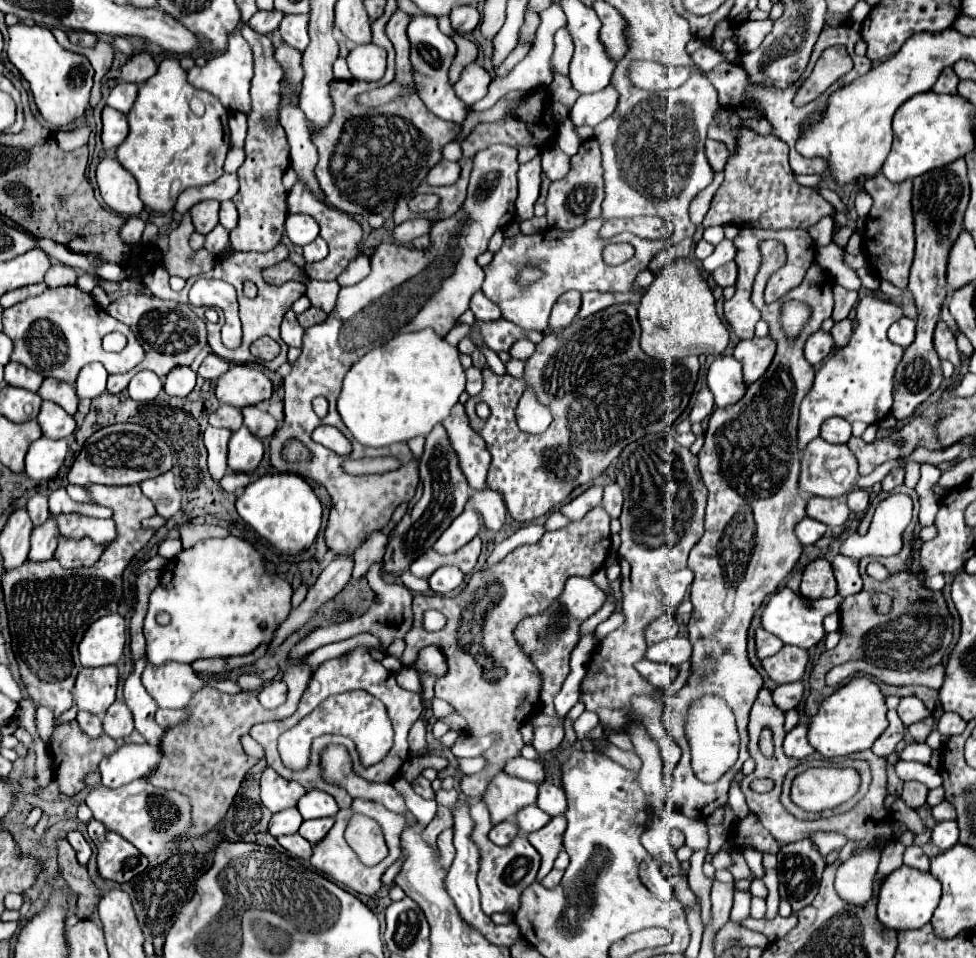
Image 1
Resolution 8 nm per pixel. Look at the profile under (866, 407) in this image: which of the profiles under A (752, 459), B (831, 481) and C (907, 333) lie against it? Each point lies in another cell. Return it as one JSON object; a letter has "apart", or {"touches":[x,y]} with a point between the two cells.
{"A":{"touches":[799,412]},"B":{"touches":[809,442]},"C":{"touches":[887,334]}}

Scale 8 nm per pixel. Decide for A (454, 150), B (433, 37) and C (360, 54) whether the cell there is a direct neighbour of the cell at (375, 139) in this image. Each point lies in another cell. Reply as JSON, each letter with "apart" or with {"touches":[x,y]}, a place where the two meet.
{"A":{"touches":[444,145]},"B":{"touches":[433,112]},"C":{"touches":[385,65]}}

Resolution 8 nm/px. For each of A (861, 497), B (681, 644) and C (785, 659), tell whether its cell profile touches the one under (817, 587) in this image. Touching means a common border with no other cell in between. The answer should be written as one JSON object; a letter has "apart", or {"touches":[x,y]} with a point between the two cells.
{"A":"apart","B":"apart","C":"apart"}

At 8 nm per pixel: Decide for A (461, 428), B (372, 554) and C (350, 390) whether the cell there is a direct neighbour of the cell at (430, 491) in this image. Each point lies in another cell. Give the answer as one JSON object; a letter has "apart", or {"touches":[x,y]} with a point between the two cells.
{"A":{"touches":[456,455]},"B":{"touches":[386,545]},"C":{"touches":[433,427]}}

